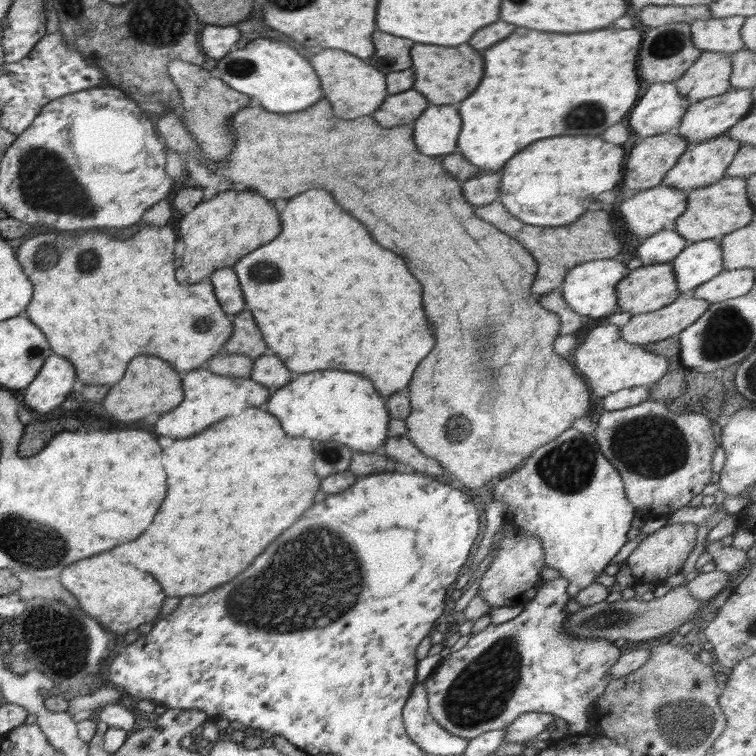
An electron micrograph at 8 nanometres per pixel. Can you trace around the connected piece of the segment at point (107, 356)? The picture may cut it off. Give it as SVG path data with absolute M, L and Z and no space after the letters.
M146 226L142 230L136 232L128 238L128 240L114 240L106 234L56 234L55 231L42 230L36 234L24 237L18 248L18 258L22 258L22 266L26 266L26 274L30 274L30 278L34 278L33 286L38 286L38 290L33 290L34 302L30 301L30 310L26 310L28 316L34 323L37 323L42 330L46 330L46 338L50 338L50 342L54 342L54 354L68 358L74 366L76 366L76 376L80 382L84 384L116 384L122 380L126 366L132 358L136 358L138 354L154 354L160 356L164 361L170 362L174 370L180 374L189 374L194 368L203 366L206 360L210 360L212 356L219 354L218 350L228 342L232 336L232 318L228 316L220 306L214 287L208 278L198 282L198 284L190 284L190 286L180 286L174 278L174 252L179 252L180 248L176 246L176 234L174 230L166 228L156 228L156 226Z

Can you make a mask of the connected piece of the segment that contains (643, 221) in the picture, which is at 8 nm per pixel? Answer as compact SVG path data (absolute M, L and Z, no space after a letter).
M660 183L626 199L620 214L630 234L644 240L672 225L686 210L688 193Z

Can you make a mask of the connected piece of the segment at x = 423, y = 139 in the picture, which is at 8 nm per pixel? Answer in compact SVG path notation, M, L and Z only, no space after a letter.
M430 106L414 124L414 142L426 156L452 154L460 126L460 114L454 106Z

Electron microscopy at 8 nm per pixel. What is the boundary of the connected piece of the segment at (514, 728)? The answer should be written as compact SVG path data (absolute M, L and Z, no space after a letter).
M532 711L518 716L510 726L506 728L504 742L532 741L548 724L554 722L555 714Z

